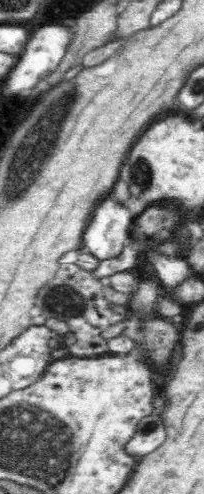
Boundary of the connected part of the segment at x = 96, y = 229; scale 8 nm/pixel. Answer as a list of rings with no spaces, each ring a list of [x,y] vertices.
[[[105,197],[96,205],[82,236],[83,250],[100,261],[120,257],[125,245],[132,241],[135,220],[123,203]]]

